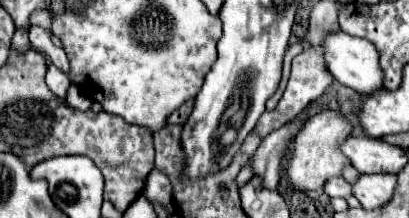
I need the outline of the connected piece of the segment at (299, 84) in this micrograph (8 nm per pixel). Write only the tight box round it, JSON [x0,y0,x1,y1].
[254,46,334,138]

